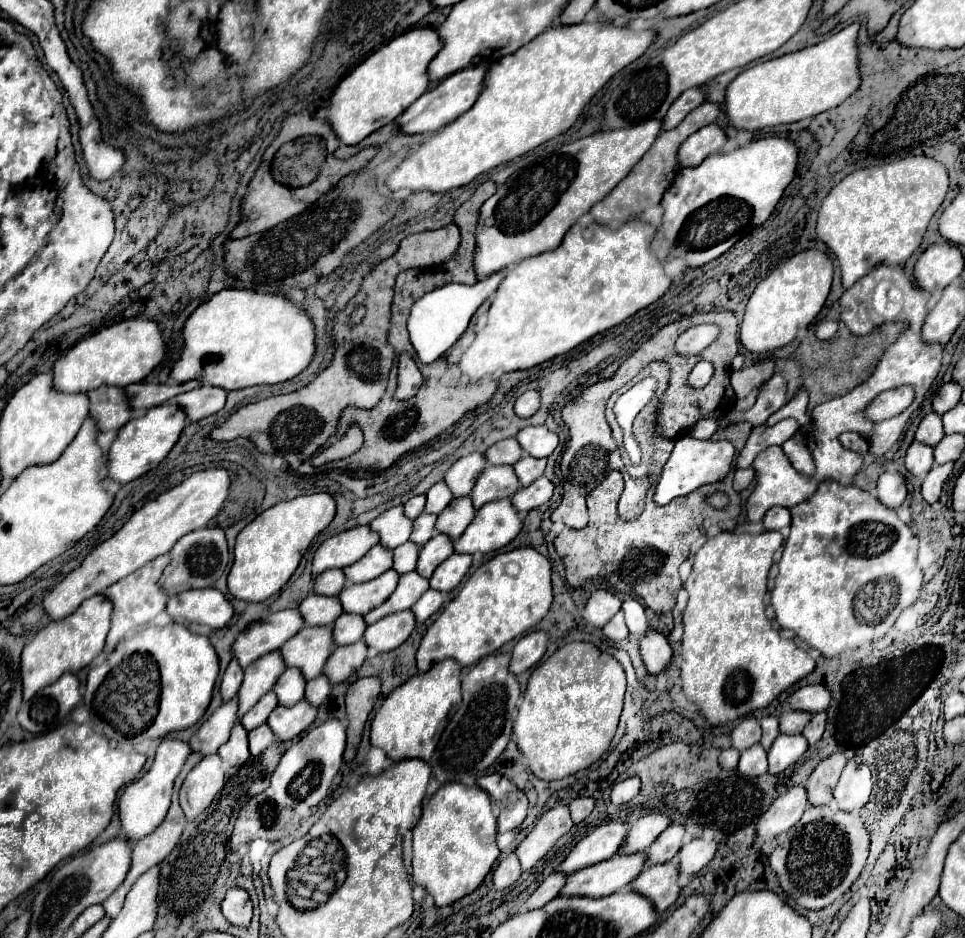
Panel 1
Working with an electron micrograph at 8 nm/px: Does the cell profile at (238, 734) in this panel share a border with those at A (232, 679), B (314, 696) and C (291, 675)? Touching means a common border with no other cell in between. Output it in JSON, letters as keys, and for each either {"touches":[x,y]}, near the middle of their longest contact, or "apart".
{"A":"apart","B":"apart","C":"apart"}

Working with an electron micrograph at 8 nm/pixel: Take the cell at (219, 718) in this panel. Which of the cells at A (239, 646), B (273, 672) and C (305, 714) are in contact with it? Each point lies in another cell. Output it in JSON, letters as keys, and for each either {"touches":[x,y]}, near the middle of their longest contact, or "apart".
{"A":"apart","B":{"touches":[237,709]},"C":"apart"}

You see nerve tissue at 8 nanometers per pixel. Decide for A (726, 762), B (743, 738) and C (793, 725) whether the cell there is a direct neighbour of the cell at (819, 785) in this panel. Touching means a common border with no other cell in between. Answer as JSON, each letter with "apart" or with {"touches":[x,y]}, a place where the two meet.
{"A":"apart","B":"apart","C":"apart"}

